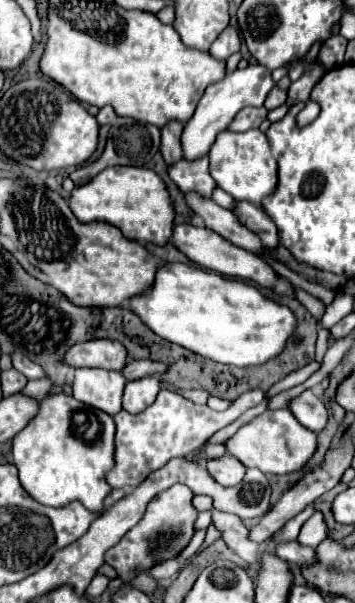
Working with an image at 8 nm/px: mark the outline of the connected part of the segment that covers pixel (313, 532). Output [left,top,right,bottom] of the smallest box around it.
[299,510,327,546]

